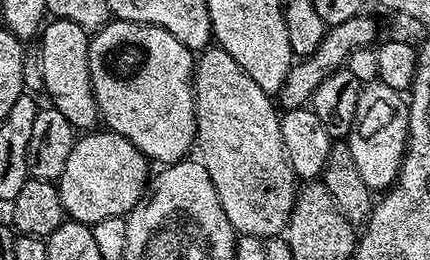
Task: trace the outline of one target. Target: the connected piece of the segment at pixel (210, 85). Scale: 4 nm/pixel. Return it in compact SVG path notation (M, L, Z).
M208 48L195 63L195 129L197 154L221 196L221 208L229 216L236 235L274 238L287 229L295 208L297 179L291 171L281 140L280 111L272 95L241 72L241 64L229 52Z

